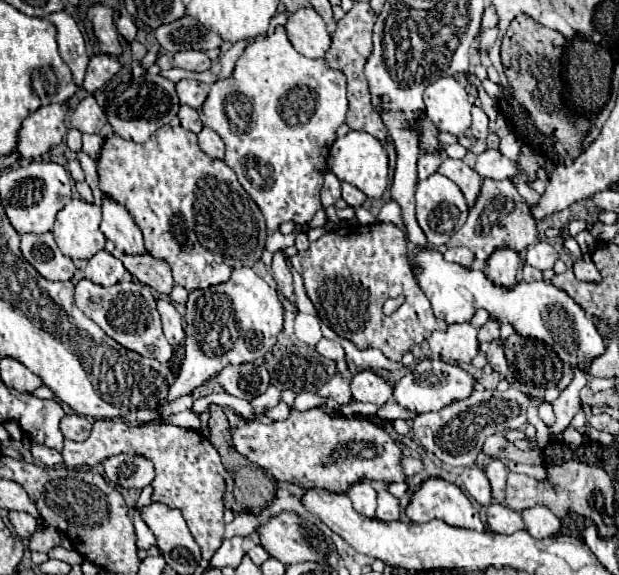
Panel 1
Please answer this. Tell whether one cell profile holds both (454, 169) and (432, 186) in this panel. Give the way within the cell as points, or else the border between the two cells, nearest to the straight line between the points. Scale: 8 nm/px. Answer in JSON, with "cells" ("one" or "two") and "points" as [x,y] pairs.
{"cells":"two","points":[[438,172],[451,179],[461,189],[470,208]]}

